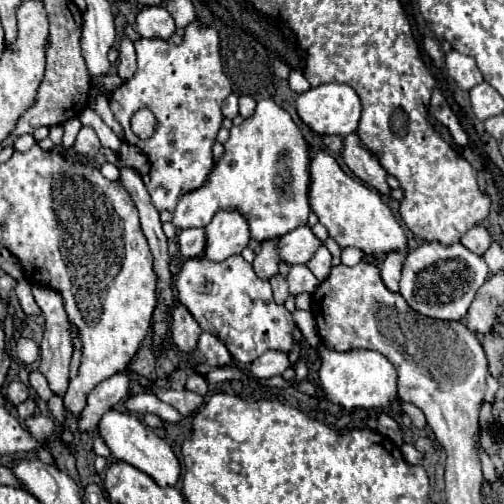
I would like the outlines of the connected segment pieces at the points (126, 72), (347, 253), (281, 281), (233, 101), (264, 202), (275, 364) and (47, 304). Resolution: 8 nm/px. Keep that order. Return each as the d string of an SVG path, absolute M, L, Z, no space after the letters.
M124 35L120 39L120 59L118 59L118 77L122 81L128 81L136 71L136 53L134 43Z
M348 247L348 249L344 249L344 251L342 251L342 263L344 263L344 265L348 265L348 267L358 265L362 259L364 259L364 253L362 253L362 251L358 251L356 247Z
M274 275L270 279L270 285L272 285L272 291L274 291L274 301L284 305L286 299L288 299L288 283L286 283L286 279L282 275Z
M234 93L224 101L222 113L224 113L224 117L228 117L228 119L234 119L234 117L238 115L238 97L236 97Z
M261 99L252 117L230 129L224 155L216 161L208 181L182 195L174 209L176 229L206 227L216 211L240 211L246 215L250 237L258 243L276 239L308 223L310 215L310 143L304 139L290 113L274 99Z
M266 351L256 361L252 361L250 373L258 379L268 379L274 375L282 375L288 369L286 363L288 363L288 359L282 357L280 351Z
M32 285L32 295L36 299L36 303L40 305L42 313L44 313L44 319L46 319L46 331L44 331L44 339L42 339L42 345L40 345L40 363L38 363L38 371L42 371L42 375L46 375L48 383L50 383L50 389L54 395L60 395L64 397L66 395L66 387L70 383L70 375L68 375L68 365L70 365L70 357L72 357L72 339L74 339L74 333L72 333L72 325L66 317L66 311L64 311L64 303L62 303L62 295L50 287L38 287L38 285Z

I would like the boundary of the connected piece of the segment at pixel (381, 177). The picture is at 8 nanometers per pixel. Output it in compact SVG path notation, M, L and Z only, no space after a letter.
M350 133L344 137L344 163L348 169L366 185L378 189L382 195L390 193L390 187L386 185L386 171L378 163L378 157L370 153L360 137L356 133Z

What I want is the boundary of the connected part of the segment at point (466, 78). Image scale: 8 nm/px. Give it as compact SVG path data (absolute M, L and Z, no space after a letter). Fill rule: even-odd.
M450 51L446 55L446 67L448 67L448 73L456 79L456 83L462 89L466 89L466 91L484 81L482 73L476 67L476 61L470 55L462 55L458 51Z

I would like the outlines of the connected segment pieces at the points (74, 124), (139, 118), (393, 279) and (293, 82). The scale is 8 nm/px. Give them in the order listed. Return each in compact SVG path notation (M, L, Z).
M72 117L72 119L68 119L68 121L66 121L62 127L64 127L64 139L62 139L62 147L70 149L70 147L74 145L74 139L76 139L76 135L78 135L78 131L80 131L82 123L80 123L80 119L78 119L78 117Z
M142 109L138 111L134 117L132 117L131 128L133 132L141 139L147 139L154 133L154 127L156 127L156 121L154 121L154 115L148 111L148 109Z
M390 253L382 261L382 265L380 265L382 281L394 293L398 291L398 283L400 283L400 267L402 267L402 261L404 261L404 255L402 253Z
M292 71L288 83L290 83L290 89L296 91L296 93L304 93L304 91L310 89L310 83L306 81L306 77L300 71Z

